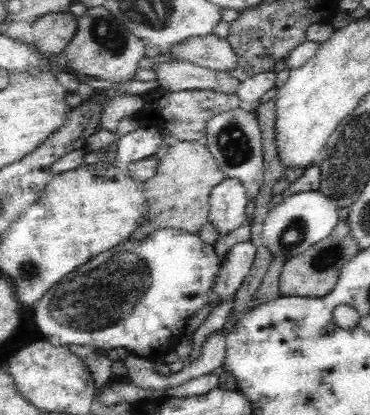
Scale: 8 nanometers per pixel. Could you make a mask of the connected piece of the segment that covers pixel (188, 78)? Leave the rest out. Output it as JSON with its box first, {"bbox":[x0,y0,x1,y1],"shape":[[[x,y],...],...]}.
{"bbox":[154,60,240,94],"shape":[[[172,60],[154,64],[154,72],[159,88],[169,92],[190,90],[213,90],[222,94],[234,94],[239,88],[240,80],[230,76],[230,72],[211,70],[190,62]]]}

